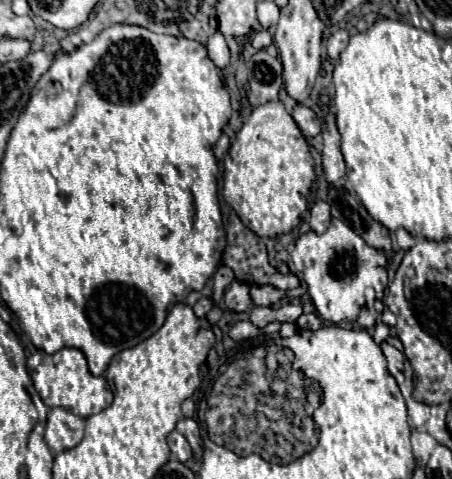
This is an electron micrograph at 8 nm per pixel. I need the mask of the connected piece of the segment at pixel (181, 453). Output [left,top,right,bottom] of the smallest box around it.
[168,431,192,463]

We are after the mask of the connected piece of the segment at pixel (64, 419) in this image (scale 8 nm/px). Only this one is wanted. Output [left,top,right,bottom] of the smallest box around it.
[44,409,84,453]

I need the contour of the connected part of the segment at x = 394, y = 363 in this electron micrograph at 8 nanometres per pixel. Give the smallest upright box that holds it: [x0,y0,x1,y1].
[380,341,406,387]

